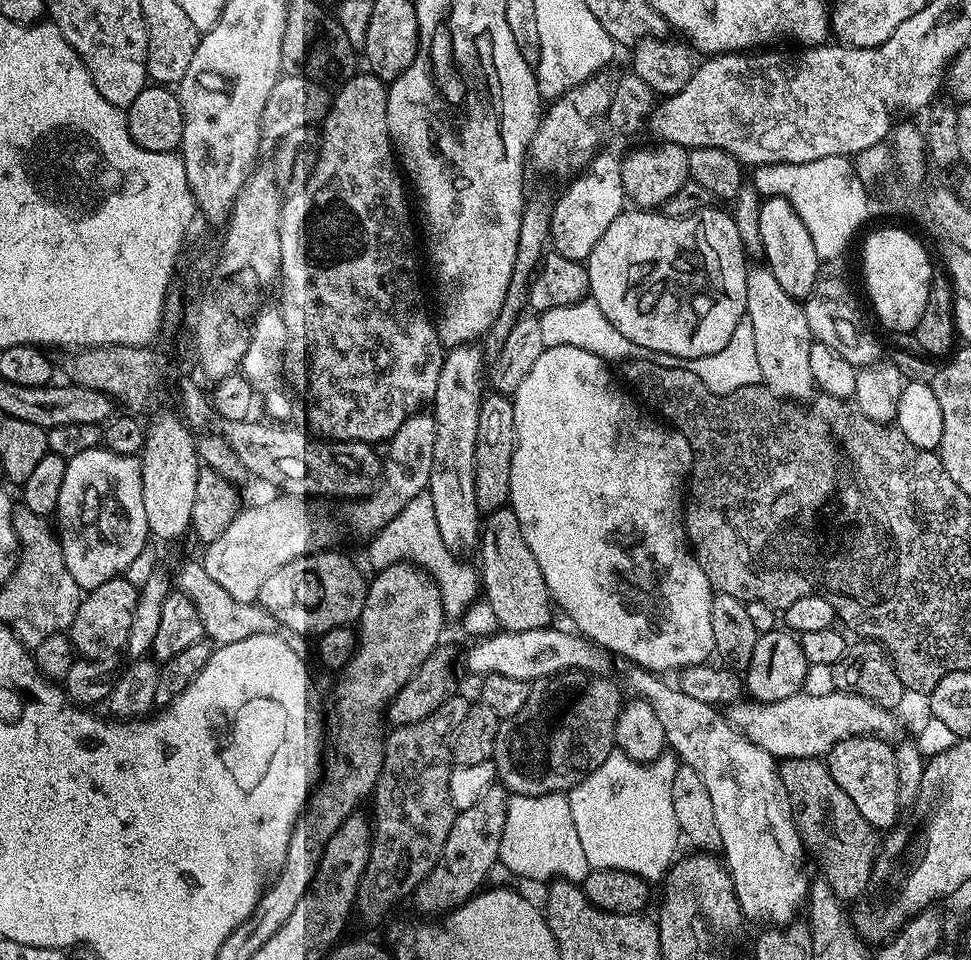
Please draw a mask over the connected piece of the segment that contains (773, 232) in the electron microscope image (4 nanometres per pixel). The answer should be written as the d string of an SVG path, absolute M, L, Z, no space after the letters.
M770 196L763 201L760 213L756 216L756 232L760 235L760 244L768 262L767 267L774 274L782 290L798 301L807 299L818 283L818 267L820 261L814 242L810 242L810 234L798 218L798 214L790 202L781 196Z

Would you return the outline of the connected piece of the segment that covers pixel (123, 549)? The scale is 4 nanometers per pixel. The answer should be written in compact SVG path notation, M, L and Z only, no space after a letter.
M103 446L84 448L77 456L69 455L67 462L54 524L70 578L78 582L80 589L91 590L127 573L130 562L149 547L150 533L142 506L142 470L137 457L119 456Z

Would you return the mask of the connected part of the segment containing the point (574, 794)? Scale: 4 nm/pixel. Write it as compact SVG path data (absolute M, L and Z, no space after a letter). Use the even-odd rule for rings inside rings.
M621 750L608 753L604 761L577 782L576 787L567 793L567 815L574 822L583 853L592 870L598 868L618 868L623 872L633 872L649 882L663 881L668 868L677 859L676 847L682 844L682 833L678 818L674 818L674 774L678 760L671 751L664 750L647 762L630 757Z

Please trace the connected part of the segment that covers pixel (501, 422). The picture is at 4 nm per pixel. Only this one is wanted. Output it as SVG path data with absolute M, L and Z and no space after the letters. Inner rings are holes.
M491 393L481 401L478 430L475 442L475 502L482 514L496 512L507 505L509 496L510 462L513 460L513 447L516 444L516 431L513 426L513 404L509 397L501 393Z

